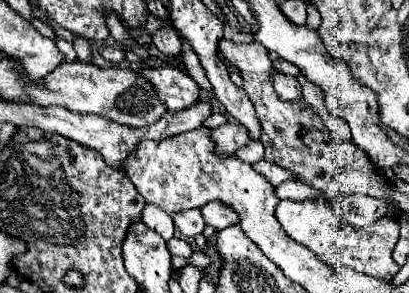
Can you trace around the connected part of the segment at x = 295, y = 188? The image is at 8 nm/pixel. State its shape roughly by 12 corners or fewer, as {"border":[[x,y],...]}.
{"border":[[290,179],[276,189],[280,199],[304,201],[324,195],[302,181]]}

